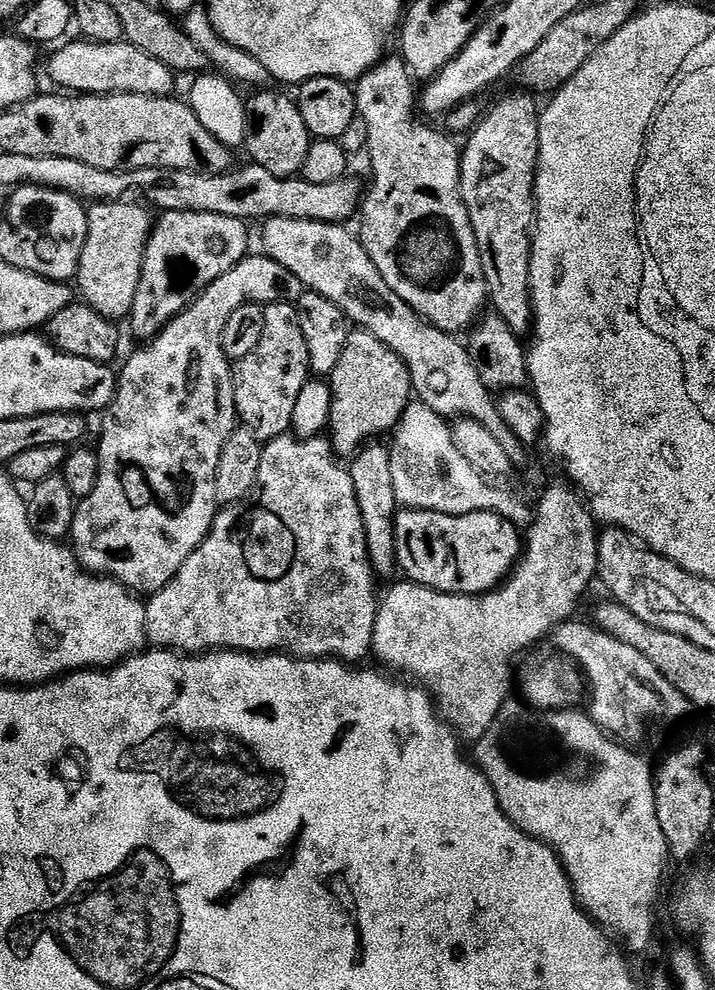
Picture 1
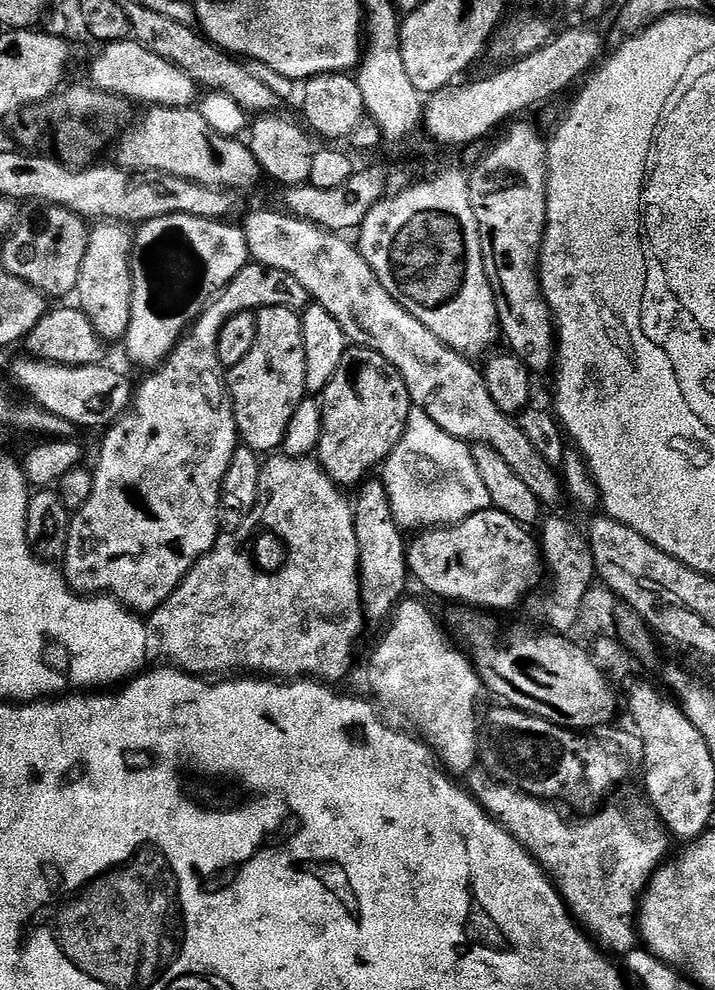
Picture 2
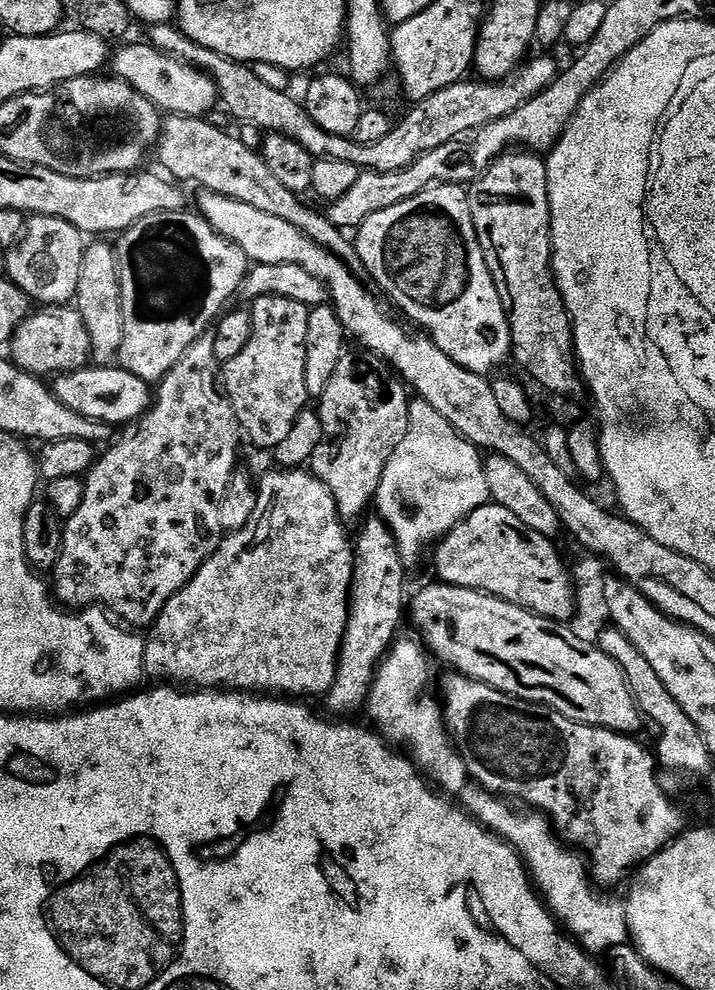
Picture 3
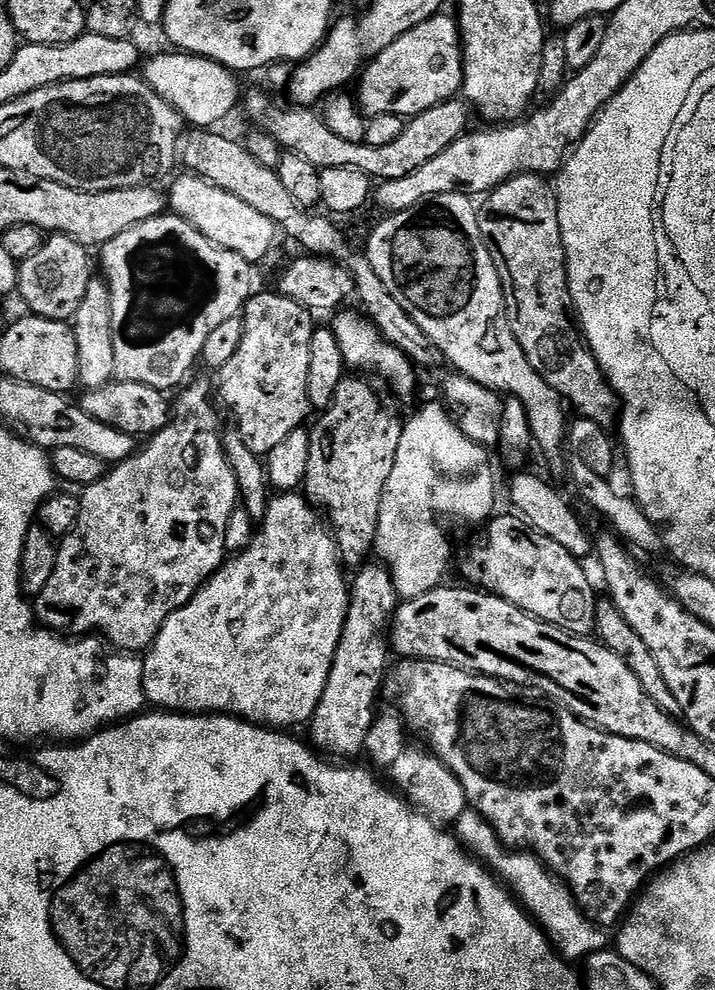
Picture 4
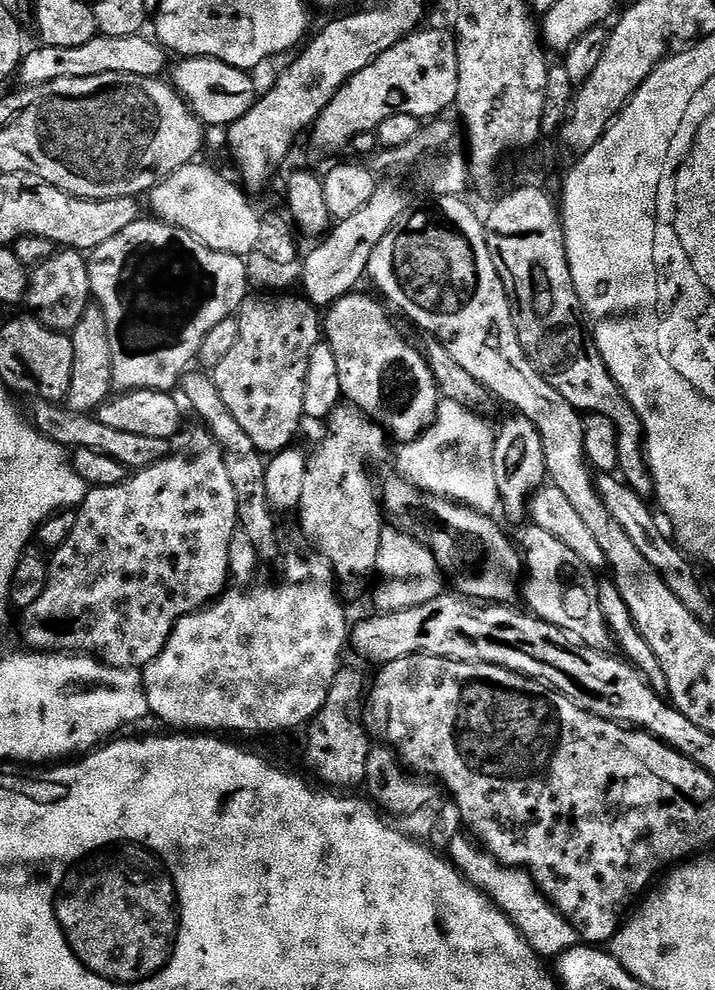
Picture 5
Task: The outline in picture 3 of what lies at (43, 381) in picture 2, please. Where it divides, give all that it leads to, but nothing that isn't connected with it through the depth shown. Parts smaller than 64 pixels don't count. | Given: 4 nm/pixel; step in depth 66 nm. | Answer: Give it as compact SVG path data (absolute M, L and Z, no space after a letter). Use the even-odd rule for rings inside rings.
M89 366L77 372L67 372L64 376L55 377L54 391L62 406L70 406L74 414L113 426L135 425L148 415L154 403L154 392L149 381L119 366Z

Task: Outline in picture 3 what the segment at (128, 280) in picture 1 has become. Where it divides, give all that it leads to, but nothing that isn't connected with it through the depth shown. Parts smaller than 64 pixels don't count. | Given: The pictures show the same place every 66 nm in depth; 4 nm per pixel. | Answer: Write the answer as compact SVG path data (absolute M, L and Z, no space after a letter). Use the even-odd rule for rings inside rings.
M92 242L84 249L74 307L82 314L86 334L90 334L92 360L100 366L112 366L117 363L122 346L122 286L115 247L104 243L108 242Z

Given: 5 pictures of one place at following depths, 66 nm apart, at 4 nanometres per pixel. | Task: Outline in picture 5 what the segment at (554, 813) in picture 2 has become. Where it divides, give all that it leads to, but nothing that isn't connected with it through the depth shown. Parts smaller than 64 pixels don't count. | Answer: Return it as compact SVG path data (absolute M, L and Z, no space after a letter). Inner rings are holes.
M468 834L455 836L446 852L460 875L465 876L479 892L489 896L508 915L510 922L514 922L516 929L526 937L537 954L555 958L581 943L574 925L540 893L540 887L532 881L532 875L523 868L507 868L498 863L487 848Z

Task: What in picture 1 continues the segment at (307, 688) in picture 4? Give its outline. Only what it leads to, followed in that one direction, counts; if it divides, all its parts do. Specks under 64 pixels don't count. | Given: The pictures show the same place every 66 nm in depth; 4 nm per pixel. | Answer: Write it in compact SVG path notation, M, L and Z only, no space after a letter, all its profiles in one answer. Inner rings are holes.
M285 434L267 441L262 447L262 466L258 466L254 499L248 506L245 512L240 513L236 513L237 509L232 506L217 511L211 532L200 543L198 550L194 550L194 554L186 558L182 570L162 590L153 592L147 597L144 605L146 610L144 635L147 643L156 650L171 650L185 654L203 654L221 650L253 654L287 654L297 658L331 658L349 666L359 665L364 662L360 660L369 659L374 622L380 609L378 592L376 596L378 576L372 571L371 560L368 557L366 532L363 530L362 513L358 510L354 482L341 457L333 450L331 439L318 435L312 436L309 440L301 440L295 434Z

